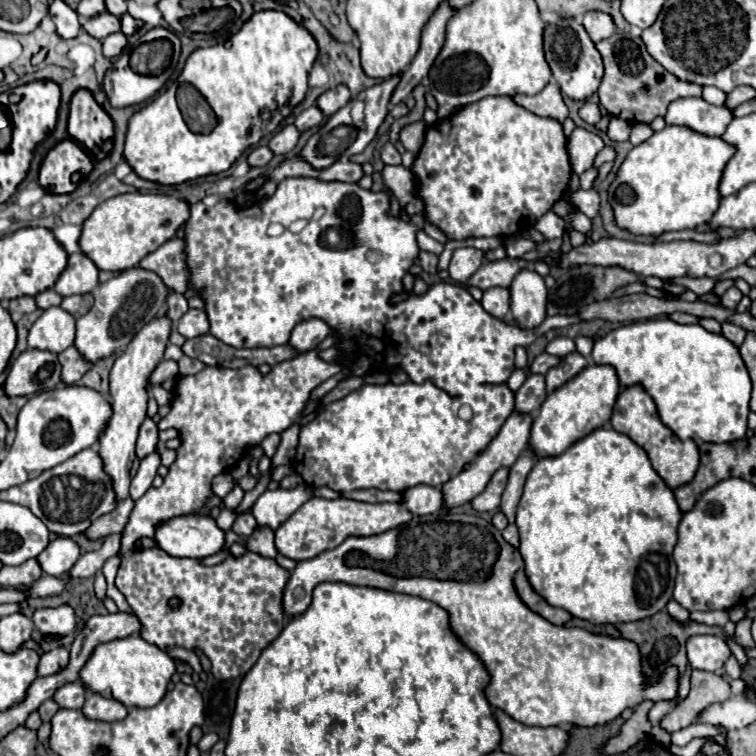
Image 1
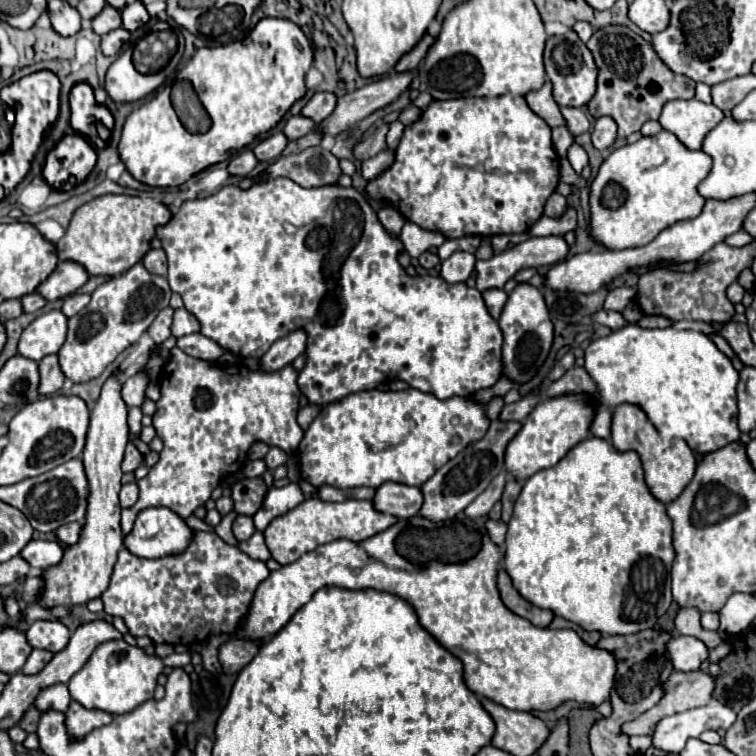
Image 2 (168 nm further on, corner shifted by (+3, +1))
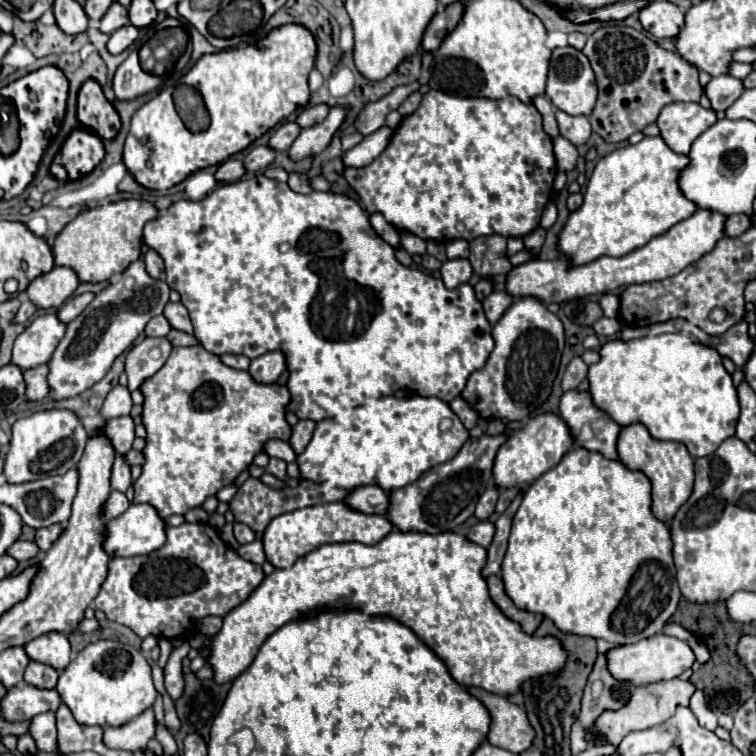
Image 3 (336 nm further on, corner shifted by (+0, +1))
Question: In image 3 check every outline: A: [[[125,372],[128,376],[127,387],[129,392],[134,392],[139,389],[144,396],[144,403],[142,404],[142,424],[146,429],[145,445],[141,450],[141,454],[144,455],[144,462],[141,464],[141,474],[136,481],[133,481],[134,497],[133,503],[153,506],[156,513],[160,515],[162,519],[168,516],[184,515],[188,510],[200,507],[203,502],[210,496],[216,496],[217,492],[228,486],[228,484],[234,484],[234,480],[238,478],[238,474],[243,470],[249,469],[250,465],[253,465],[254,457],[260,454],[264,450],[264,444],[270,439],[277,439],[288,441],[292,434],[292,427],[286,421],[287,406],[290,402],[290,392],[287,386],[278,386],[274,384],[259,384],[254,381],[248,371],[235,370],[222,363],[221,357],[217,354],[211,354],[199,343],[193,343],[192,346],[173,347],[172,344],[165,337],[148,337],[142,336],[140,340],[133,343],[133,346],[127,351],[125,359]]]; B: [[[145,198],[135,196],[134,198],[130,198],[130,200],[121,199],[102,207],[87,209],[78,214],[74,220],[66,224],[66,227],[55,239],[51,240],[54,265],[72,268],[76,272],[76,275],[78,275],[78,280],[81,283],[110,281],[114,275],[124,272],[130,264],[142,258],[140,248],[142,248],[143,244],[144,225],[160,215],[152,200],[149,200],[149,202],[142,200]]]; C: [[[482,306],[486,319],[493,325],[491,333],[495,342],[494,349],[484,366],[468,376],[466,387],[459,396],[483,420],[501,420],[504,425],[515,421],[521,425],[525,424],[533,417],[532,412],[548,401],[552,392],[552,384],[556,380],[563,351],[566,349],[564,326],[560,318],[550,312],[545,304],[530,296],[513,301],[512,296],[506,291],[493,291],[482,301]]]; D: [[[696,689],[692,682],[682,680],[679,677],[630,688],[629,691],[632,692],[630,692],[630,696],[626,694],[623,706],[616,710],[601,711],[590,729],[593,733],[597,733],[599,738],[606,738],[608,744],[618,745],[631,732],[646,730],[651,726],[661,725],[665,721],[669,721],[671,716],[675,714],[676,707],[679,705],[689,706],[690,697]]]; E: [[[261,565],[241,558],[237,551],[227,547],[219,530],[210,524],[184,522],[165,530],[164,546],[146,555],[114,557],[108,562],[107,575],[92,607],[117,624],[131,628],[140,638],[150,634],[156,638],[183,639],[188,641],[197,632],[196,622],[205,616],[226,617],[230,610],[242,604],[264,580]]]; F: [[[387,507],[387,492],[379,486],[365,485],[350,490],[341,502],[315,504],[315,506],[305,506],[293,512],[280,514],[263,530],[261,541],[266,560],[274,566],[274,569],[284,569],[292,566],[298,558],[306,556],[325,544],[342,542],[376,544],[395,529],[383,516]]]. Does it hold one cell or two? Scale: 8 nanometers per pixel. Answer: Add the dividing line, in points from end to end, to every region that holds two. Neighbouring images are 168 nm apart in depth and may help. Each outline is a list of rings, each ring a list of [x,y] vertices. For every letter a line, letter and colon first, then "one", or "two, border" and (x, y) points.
A: two, border (172, 346), (166, 361), (154, 373), (146, 377), (139, 384), (139, 388)
B: one
C: two, border (513, 301), (499, 319), (492, 324)
D: one
E: one
F: two, border (343, 500), (349, 507), (361, 513), (378, 513), (382, 515)

